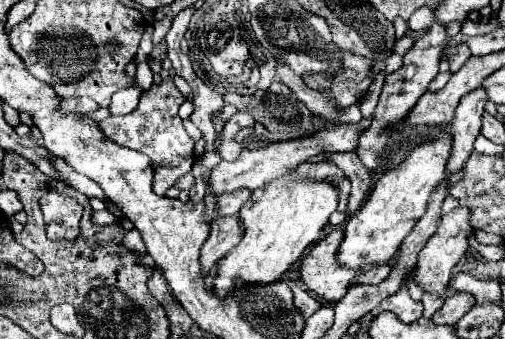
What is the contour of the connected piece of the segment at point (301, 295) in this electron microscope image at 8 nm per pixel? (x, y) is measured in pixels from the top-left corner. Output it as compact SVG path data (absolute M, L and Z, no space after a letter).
M290 270L286 274L282 274L282 282L286 282L288 288L292 290L292 294L294 294L294 306L296 306L298 314L304 320L308 320L322 306L322 302L318 298L314 298L310 292L304 290L304 286L300 284L300 280L296 280L296 278L290 276Z

